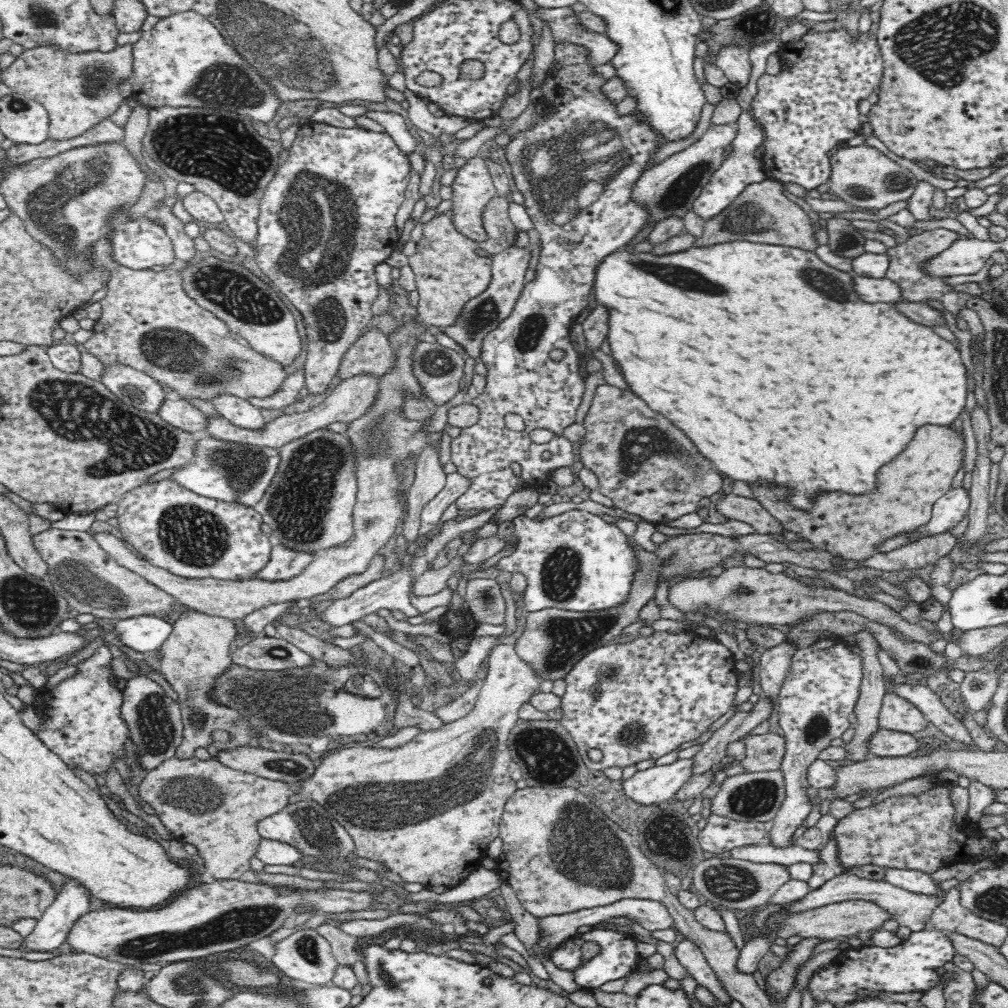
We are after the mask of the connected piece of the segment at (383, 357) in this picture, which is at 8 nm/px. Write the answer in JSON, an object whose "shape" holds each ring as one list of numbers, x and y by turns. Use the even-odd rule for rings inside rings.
{"shape":[[370,330,347,351,341,364,341,377,350,378,358,374,385,376,392,368,394,351,386,334]]}

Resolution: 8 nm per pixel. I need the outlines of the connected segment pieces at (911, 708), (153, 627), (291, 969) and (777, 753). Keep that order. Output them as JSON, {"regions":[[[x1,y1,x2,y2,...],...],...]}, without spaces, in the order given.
{"regions":[[[887,691,882,696,878,724,882,729,914,734,914,732,924,730,928,720,914,703,894,692]],[[142,615,115,620,113,631,124,646,143,653,159,650,172,629,162,617]],[[302,928,274,944,274,954,270,961,298,984,324,985,333,980,334,970,339,964,331,950,331,942,315,928]],[[776,733,746,736,745,756,739,763,744,773,780,771,785,738]]]}

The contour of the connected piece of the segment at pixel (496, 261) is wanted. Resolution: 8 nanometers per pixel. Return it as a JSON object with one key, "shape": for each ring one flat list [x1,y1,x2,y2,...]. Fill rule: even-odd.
{"shape":[[512,244,506,250,495,254,491,262,491,283,488,288,475,299,467,302,460,315,460,322,456,323,456,326,444,327,444,333,463,347,466,356,471,357,474,361,481,358,484,338,512,312,512,308,526,284,524,275,528,270,531,251,529,244,524,247]]}

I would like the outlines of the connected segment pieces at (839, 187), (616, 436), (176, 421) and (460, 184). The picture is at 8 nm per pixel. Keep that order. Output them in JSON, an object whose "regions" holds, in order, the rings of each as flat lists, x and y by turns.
{"regions":[[[841,145,831,154,831,175,828,180,836,198,848,200,860,208,876,209,910,198,917,182,908,169,892,161,880,150,867,145,848,147]],[[602,384,594,390,592,405,582,423,585,434,580,444,580,461,599,480,600,493,612,499,614,506,640,516,655,525,669,523,685,514,696,512,698,502,709,498,722,488,722,476,710,459,704,457,696,445,682,430,678,430,668,418,648,408,630,390,621,390,610,384]],[[166,395,156,413,180,430,201,435,206,428,206,414,192,406,186,399,174,395]],[[482,154,468,159,458,170,451,187,454,226,472,240,484,240,480,214,488,200,497,194]]]}

